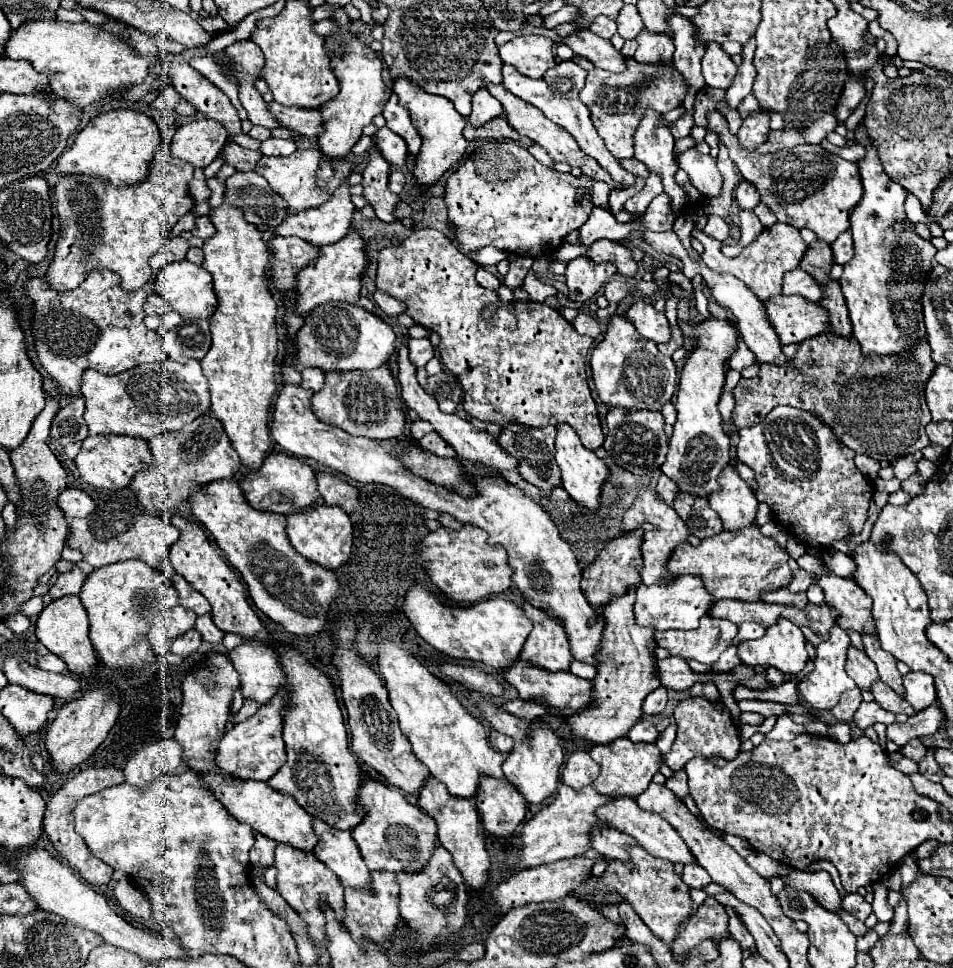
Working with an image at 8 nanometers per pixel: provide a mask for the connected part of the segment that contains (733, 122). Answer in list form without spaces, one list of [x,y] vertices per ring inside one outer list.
[[[723,101],[717,105],[717,109],[725,113],[725,117],[727,117],[727,123],[729,123],[729,131],[733,131],[733,135],[735,135],[735,133],[739,131],[741,123],[743,123],[743,119],[739,117],[739,113],[737,113],[737,111],[729,111],[729,109],[725,107],[725,103],[723,103]]]

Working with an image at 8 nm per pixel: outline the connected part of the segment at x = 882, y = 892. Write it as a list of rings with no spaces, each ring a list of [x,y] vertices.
[[[875,883],[875,899],[873,899],[873,913],[877,915],[879,921],[887,923],[893,919],[893,909],[887,905],[887,885],[885,883]]]

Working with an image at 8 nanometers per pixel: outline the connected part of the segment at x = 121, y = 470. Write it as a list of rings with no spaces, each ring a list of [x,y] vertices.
[[[97,435],[87,437],[83,441],[83,449],[75,457],[75,465],[79,475],[93,487],[105,487],[105,489],[123,489],[131,483],[133,475],[139,471],[145,471],[151,465],[153,457],[149,451],[149,443],[145,439],[137,437],[125,437],[125,435]]]

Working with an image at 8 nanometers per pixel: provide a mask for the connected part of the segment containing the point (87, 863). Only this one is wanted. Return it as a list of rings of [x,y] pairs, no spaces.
[[[101,767],[101,769],[85,769],[85,771],[79,771],[75,777],[71,777],[59,791],[55,791],[47,803],[47,811],[45,811],[45,821],[43,821],[43,829],[45,833],[49,835],[49,841],[53,843],[53,847],[57,849],[57,853],[61,855],[63,861],[67,861],[71,867],[75,867],[81,877],[91,883],[91,885],[103,885],[103,883],[109,883],[111,881],[111,875],[113,875],[113,869],[97,859],[89,847],[85,847],[85,841],[81,841],[81,835],[77,835],[75,831],[75,823],[73,823],[73,809],[75,805],[79,803],[79,799],[87,797],[87,795],[93,795],[93,793],[99,793],[101,789],[107,789],[107,787],[113,787],[113,785],[119,785],[125,781],[125,775],[121,769],[117,767]]]

